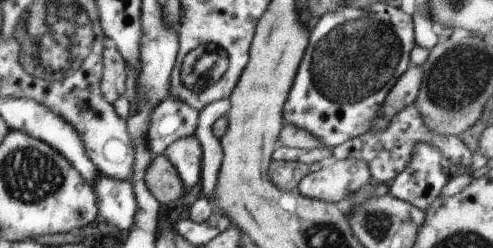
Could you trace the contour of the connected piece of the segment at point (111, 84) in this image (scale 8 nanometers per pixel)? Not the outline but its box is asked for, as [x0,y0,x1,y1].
[102,46,127,104]

